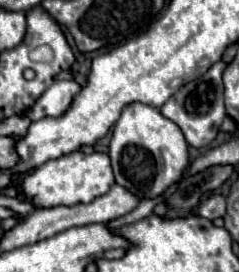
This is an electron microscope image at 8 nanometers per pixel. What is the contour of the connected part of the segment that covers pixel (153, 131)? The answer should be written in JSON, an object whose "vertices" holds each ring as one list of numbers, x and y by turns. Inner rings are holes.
{"vertices":[[133,102,121,112,121,118,113,126,109,158,115,182,137,194,139,198,159,196,167,186,181,178,183,170,189,164,187,140,179,126,167,120,157,108,141,102]]}

